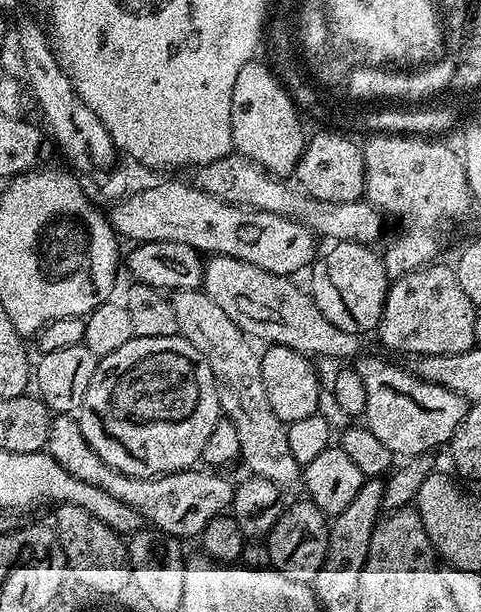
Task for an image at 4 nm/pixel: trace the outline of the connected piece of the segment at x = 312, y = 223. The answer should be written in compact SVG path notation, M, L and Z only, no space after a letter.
M236 152L223 156L206 166L196 167L195 185L201 190L206 190L211 196L221 198L224 202L230 202L236 206L250 206L253 210L267 210L293 218L302 222L314 235L322 239L333 238L334 243L358 242L364 246L380 243L382 211L378 210L368 200L356 202L324 202L318 198L312 198L304 190L296 185L288 186L288 181L274 176L264 170L255 160Z

